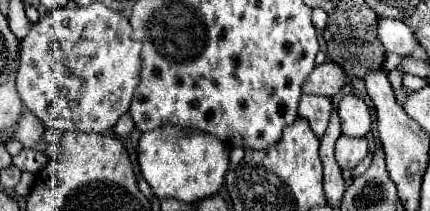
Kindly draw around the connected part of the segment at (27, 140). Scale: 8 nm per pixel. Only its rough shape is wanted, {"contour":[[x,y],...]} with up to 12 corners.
{"contour":[[24,110],[16,140],[34,150],[46,144],[46,126]]}

